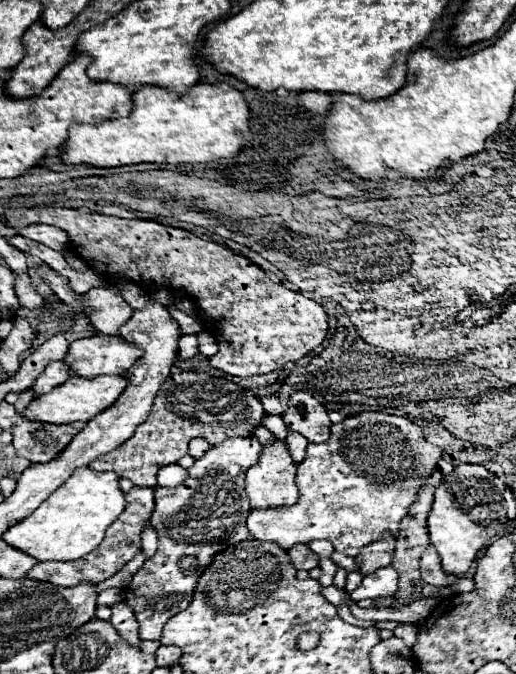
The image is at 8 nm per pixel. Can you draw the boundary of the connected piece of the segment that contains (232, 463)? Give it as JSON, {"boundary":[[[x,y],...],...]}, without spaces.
{"boundary":[[[257,435],[231,437],[211,447],[201,459],[197,459],[183,485],[175,489],[155,489],[151,525],[159,535],[159,547],[157,553],[147,559],[151,561],[151,569],[143,571],[141,567],[125,589],[125,603],[133,609],[139,621],[141,639],[159,639],[169,617],[191,603],[195,581],[199,579],[199,573],[203,573],[203,565],[207,565],[219,549],[251,539],[245,525],[251,507],[247,505],[247,495],[243,493],[243,473],[257,461],[259,449],[261,443]]]}

